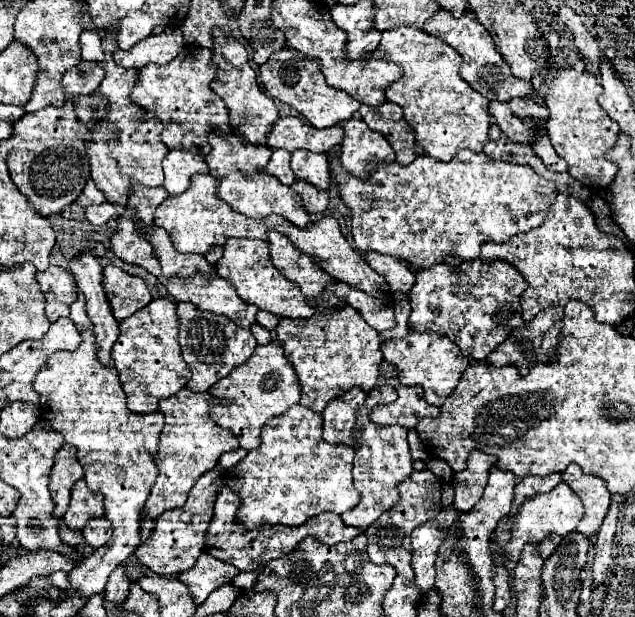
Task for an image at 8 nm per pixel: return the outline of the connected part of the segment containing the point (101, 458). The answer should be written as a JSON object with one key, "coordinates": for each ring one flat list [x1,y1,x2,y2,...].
{"coordinates":[[80,290,76,302,70,306,70,320,76,324,76,328,82,334,82,342,74,352,54,352,46,364,40,368,40,372,36,374,32,386,40,396,40,408,42,408,42,416,52,424,52,428,56,428,56,432,60,432,64,436,64,440,68,444,74,444,78,448,78,460,86,470,86,482,88,488,92,492,102,492,104,496,104,506,106,506,106,518,112,522,112,538,108,540,106,546,96,548,94,554,90,554,88,558,84,558,68,576,72,580,72,588,68,592,62,592,62,598,68,596,94,596,94,594,102,594,106,580,110,576,110,572,122,564,124,560,128,560,136,548,140,546,140,514,144,508,146,498,150,496,152,484,156,480,156,462,154,456,158,452,158,438,162,432,162,422,164,418,160,416,160,412,154,414,132,414,126,406,126,396,122,390,122,384,118,382,118,372,114,368,104,368,98,358,96,358,96,336,92,332,92,322,86,314,86,300,84,294]]}

